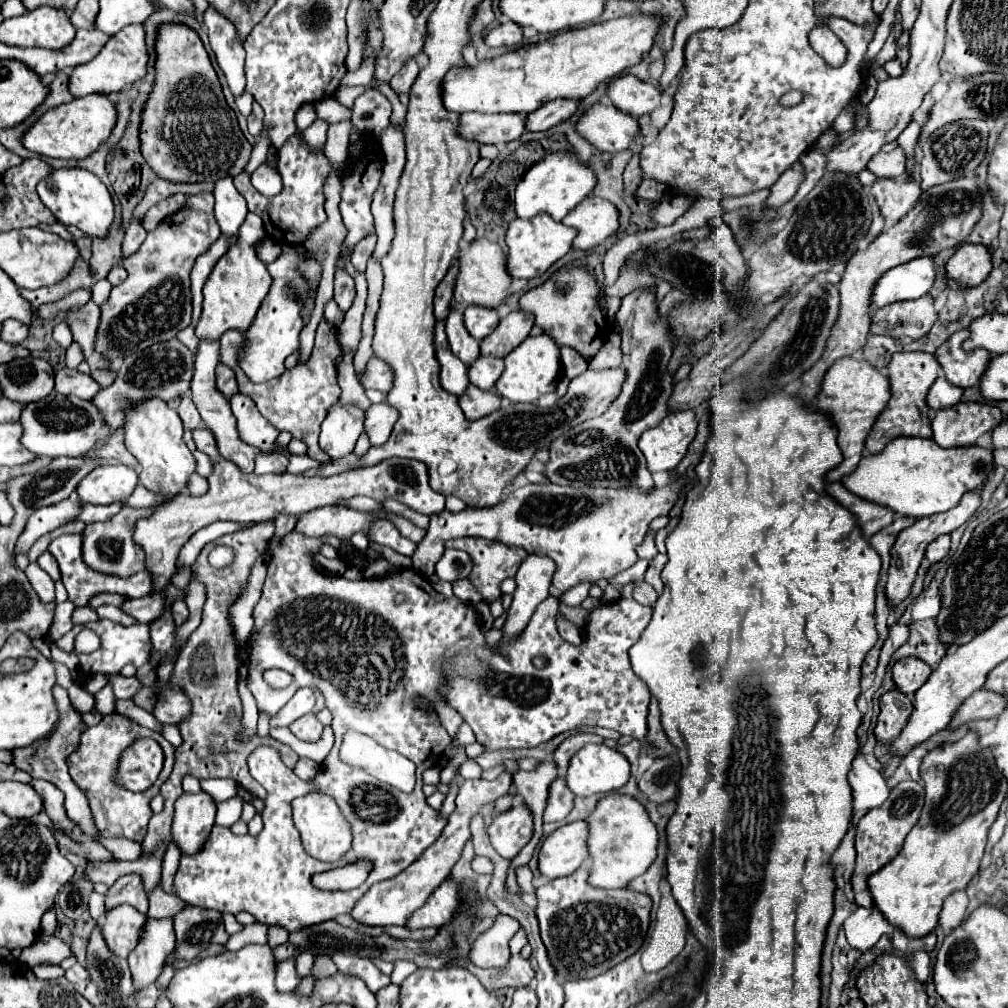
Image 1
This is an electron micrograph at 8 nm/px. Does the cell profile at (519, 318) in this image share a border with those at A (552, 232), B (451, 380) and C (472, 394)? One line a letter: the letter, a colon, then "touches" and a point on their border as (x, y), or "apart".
A: apart
B: apart
C: apart

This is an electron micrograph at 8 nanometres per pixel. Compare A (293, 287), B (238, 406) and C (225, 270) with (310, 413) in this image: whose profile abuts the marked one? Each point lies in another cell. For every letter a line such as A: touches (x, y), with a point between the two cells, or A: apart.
A: touches (243, 370)
B: touches (259, 410)
C: touches (232, 328)

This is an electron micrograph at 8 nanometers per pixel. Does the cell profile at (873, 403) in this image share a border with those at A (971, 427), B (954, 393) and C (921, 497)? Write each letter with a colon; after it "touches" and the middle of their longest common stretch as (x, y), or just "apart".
A: apart
B: apart
C: touches (855, 469)

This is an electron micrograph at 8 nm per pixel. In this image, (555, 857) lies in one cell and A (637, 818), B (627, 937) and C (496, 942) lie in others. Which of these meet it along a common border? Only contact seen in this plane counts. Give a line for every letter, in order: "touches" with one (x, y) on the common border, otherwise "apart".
A: touches (587, 840)
B: touches (566, 874)
C: apart

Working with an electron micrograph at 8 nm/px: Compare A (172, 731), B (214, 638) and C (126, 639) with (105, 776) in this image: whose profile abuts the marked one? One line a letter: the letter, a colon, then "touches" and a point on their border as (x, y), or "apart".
A: touches (167, 740)
B: touches (170, 772)
C: apart

